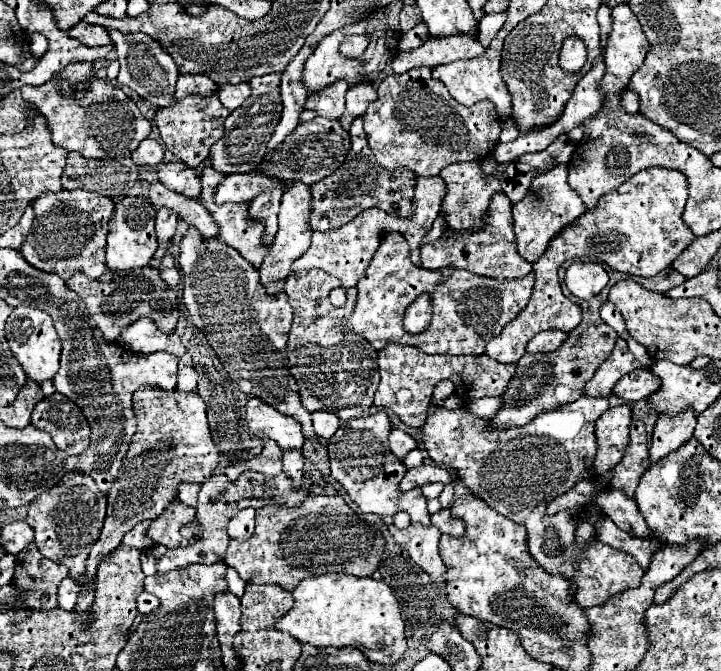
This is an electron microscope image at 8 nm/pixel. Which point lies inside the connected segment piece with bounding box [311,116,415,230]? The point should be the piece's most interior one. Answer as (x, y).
(360, 183)

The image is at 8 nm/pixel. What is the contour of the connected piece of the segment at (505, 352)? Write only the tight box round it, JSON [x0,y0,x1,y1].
[485,168,693,364]

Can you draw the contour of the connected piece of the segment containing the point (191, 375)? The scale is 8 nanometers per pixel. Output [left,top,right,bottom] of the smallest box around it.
[177,354,197,390]

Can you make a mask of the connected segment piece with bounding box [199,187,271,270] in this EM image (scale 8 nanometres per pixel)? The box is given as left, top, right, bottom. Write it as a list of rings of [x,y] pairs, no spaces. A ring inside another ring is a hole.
[[[215,188],[202,191],[199,201],[219,224],[219,240],[233,246],[255,270],[259,270],[267,256],[267,248],[271,248],[271,244],[263,244],[263,224],[247,216],[249,204],[216,204],[213,200]]]

